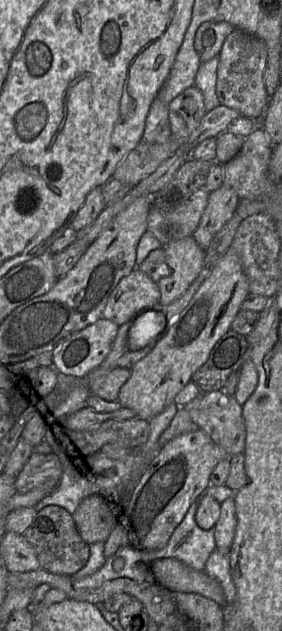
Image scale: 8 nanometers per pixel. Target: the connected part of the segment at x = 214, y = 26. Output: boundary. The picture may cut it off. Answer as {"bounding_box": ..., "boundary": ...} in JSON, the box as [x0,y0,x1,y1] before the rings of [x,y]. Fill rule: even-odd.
{"bounding_box":[194,21,235,62],"boundary":[[[210,21],[202,23],[194,37],[194,48],[200,62],[206,62],[219,55],[222,45],[228,35],[235,29],[225,21]]]}

